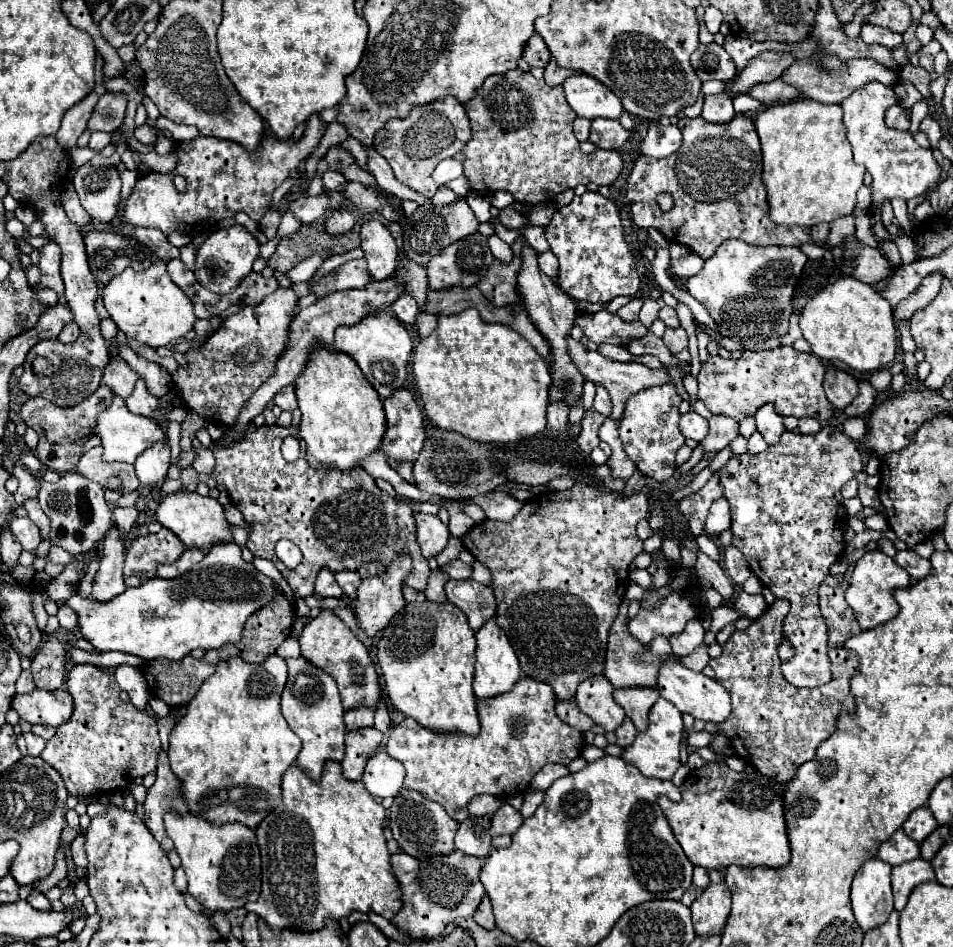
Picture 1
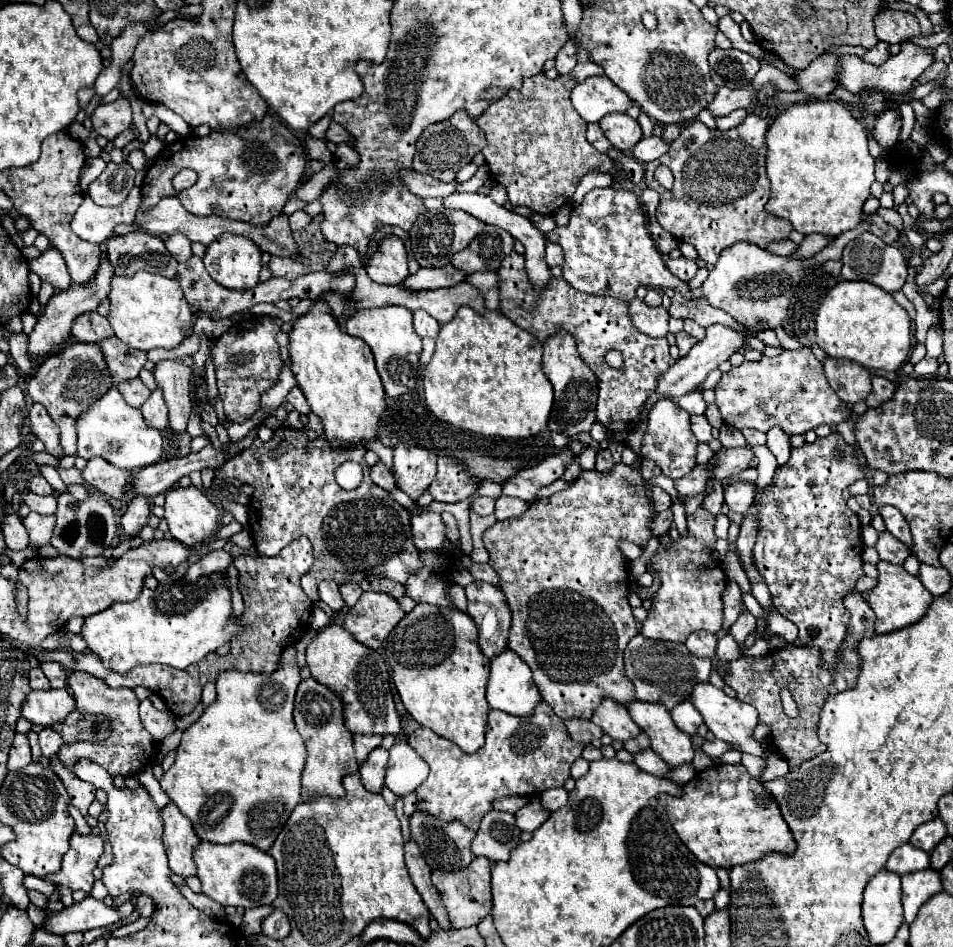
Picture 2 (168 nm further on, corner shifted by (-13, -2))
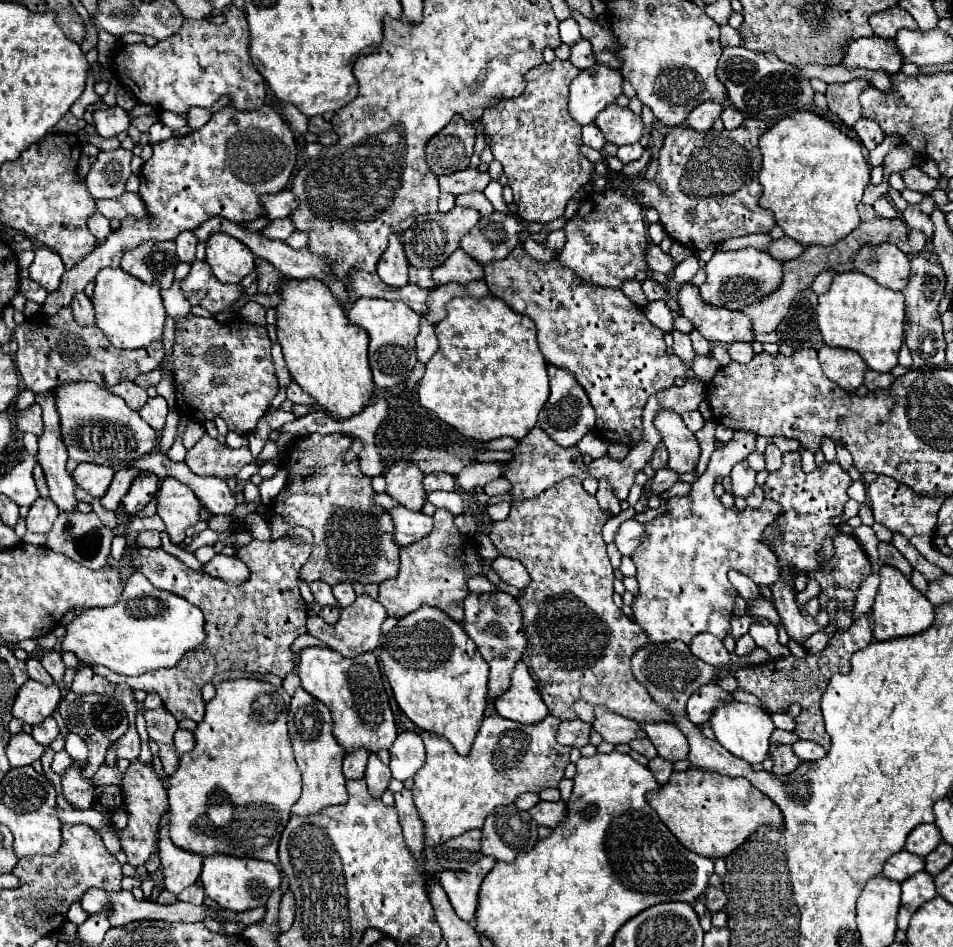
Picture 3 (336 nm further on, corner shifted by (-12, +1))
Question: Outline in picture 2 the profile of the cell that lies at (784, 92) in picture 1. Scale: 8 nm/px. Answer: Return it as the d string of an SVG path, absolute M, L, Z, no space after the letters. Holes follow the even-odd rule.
M822 55L810 67L802 69L794 81L798 83L798 91L806 93L810 99L826 99L834 89L834 71L838 69L836 65L836 55Z

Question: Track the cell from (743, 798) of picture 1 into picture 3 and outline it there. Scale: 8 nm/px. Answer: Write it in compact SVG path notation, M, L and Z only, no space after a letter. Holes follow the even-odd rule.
M689 768L685 772L673 772L665 786L661 786L659 790L647 792L645 798L649 800L649 806L659 814L661 822L677 836L677 840L685 848L689 848L695 854L707 856L707 858L729 856L763 824L775 826L775 828L783 826L781 810L777 810L777 806L763 792L759 792L753 784L749 784L749 780L731 778L731 776L723 776L717 772L707 772L707 770L697 770L697 768Z

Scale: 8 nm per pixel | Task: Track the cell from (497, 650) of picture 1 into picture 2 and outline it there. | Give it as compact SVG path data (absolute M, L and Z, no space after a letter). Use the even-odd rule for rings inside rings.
M508 647L492 659L486 699L490 709L500 709L520 717L532 715L534 705L540 701L530 667Z

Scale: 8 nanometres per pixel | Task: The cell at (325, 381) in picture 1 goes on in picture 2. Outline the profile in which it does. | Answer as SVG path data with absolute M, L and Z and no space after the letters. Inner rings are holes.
M318 299L308 313L296 319L290 331L290 359L298 387L306 395L312 413L320 417L330 447L366 447L378 439L378 423L386 409L386 391L382 391L372 351L362 339L340 331L324 301Z

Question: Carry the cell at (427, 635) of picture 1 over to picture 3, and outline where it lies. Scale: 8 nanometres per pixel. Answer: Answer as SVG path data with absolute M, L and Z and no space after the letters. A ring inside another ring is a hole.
M421 606L413 614L407 614L405 618L401 618L395 624L395 628L381 640L379 660L391 684L393 696L399 708L405 712L405 716L421 730L445 736L461 756L469 754L471 744L485 718L489 666L485 664L483 656L477 652L477 646L473 644L473 640L465 634L463 626L453 622L437 608Z

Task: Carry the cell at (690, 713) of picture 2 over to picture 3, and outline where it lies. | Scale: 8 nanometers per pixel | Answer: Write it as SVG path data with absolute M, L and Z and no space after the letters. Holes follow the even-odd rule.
M705 684L701 690L695 690L687 702L687 716L695 726L701 726L713 716L713 712L727 702L735 702L731 692L725 692L717 684Z

